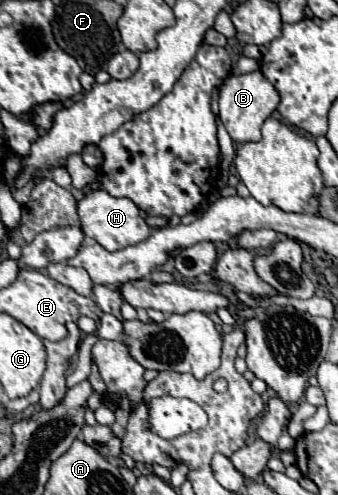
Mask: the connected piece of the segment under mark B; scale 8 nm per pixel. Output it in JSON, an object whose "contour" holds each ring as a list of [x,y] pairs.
{"contour":[[[260,70],[248,72],[248,74],[230,74],[222,88],[220,88],[220,120],[226,126],[228,134],[236,144],[242,142],[256,142],[260,138],[260,126],[262,122],[278,108],[278,90],[266,82],[264,74]]]}

